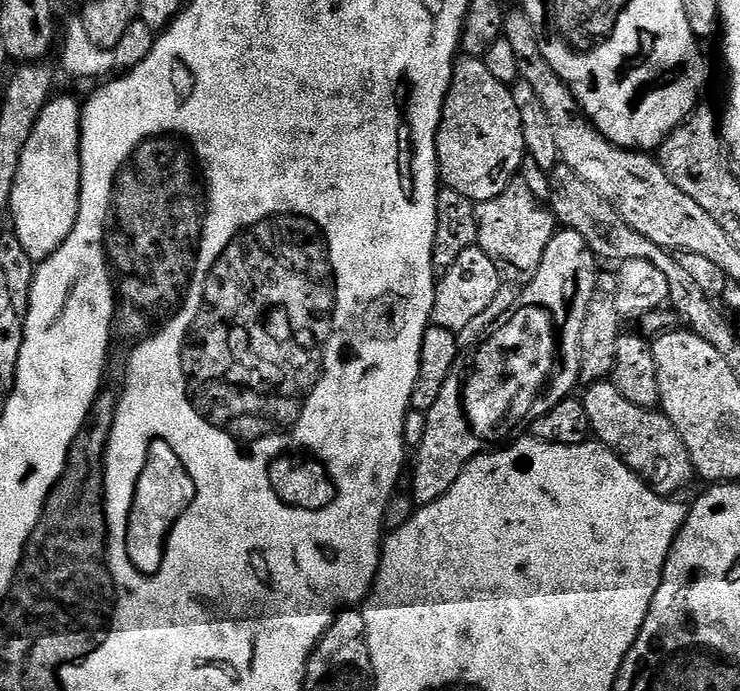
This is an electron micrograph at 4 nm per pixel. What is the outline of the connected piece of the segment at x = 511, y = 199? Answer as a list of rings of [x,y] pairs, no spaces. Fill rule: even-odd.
[[[521,182],[509,184],[498,198],[476,204],[478,247],[486,253],[508,278],[531,274],[538,270],[542,254],[554,235],[554,217],[541,201],[536,200],[529,186]]]

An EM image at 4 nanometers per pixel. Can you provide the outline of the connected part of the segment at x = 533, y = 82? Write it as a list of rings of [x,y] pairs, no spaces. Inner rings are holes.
[[[512,9],[505,15],[504,39],[512,45],[518,57],[521,79],[525,85],[533,88],[550,120],[555,137],[559,159],[565,169],[577,172],[587,184],[594,186],[614,205],[619,205],[626,213],[629,226],[638,230],[650,242],[659,248],[683,250],[694,254],[705,254],[704,240],[710,233],[719,235],[720,227],[706,214],[706,210],[696,207],[694,198],[685,192],[676,192],[673,200],[664,200],[660,196],[651,196],[655,188],[673,187],[672,180],[664,172],[655,157],[647,153],[618,147],[606,140],[591,121],[582,112],[569,90],[568,85],[561,83],[541,54],[538,46],[537,31],[523,10]]]

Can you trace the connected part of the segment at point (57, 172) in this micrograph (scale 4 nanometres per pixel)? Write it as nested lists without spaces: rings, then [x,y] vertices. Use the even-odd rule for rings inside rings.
[[[57,95],[49,99],[32,124],[32,133],[22,150],[22,158],[18,166],[16,180],[12,184],[12,203],[10,217],[14,227],[14,235],[26,249],[26,254],[34,262],[53,256],[66,242],[66,238],[74,230],[76,219],[80,216],[80,117],[81,105],[75,104],[68,96]]]

